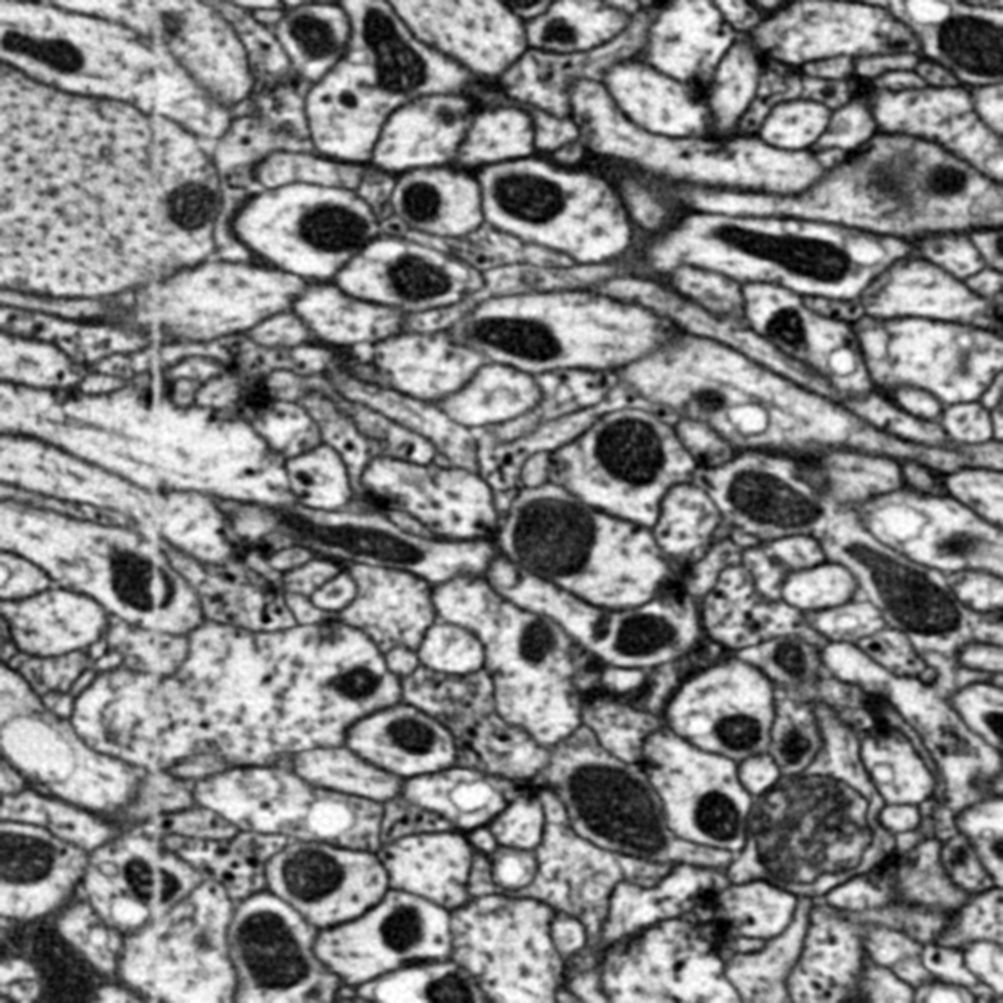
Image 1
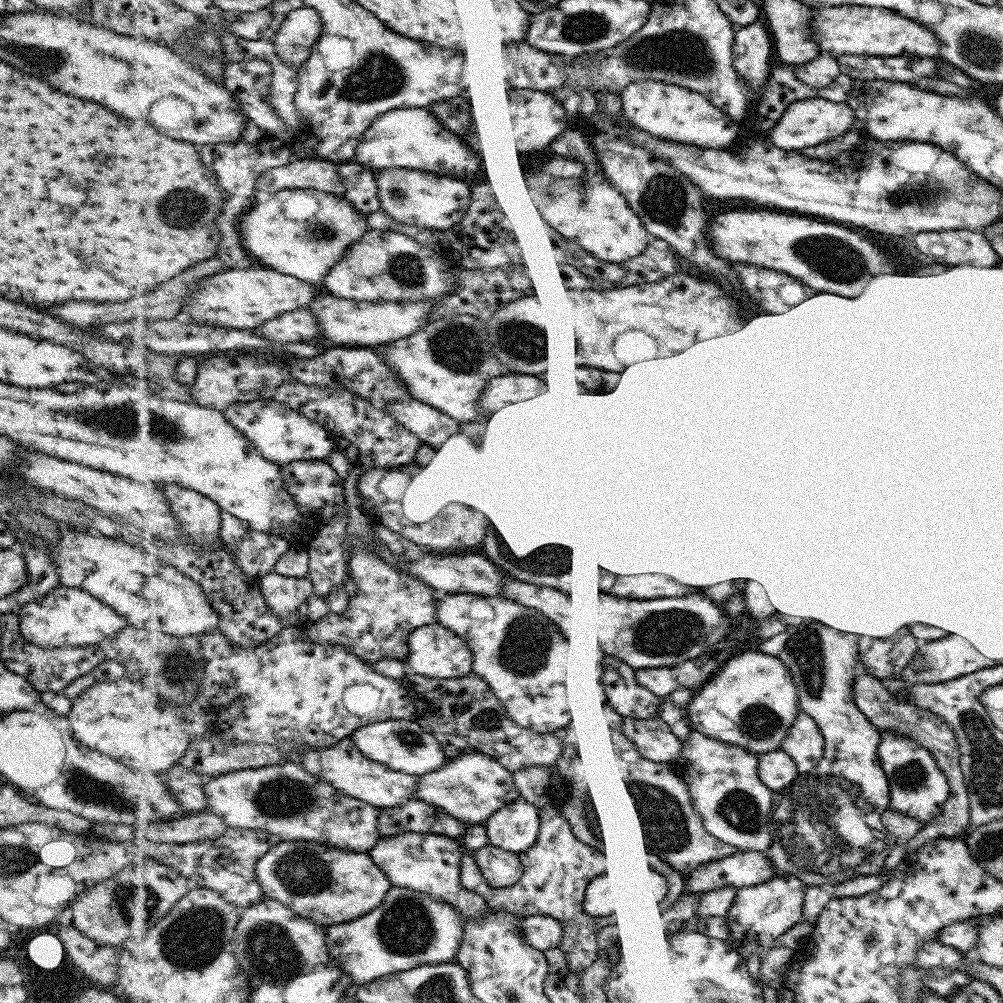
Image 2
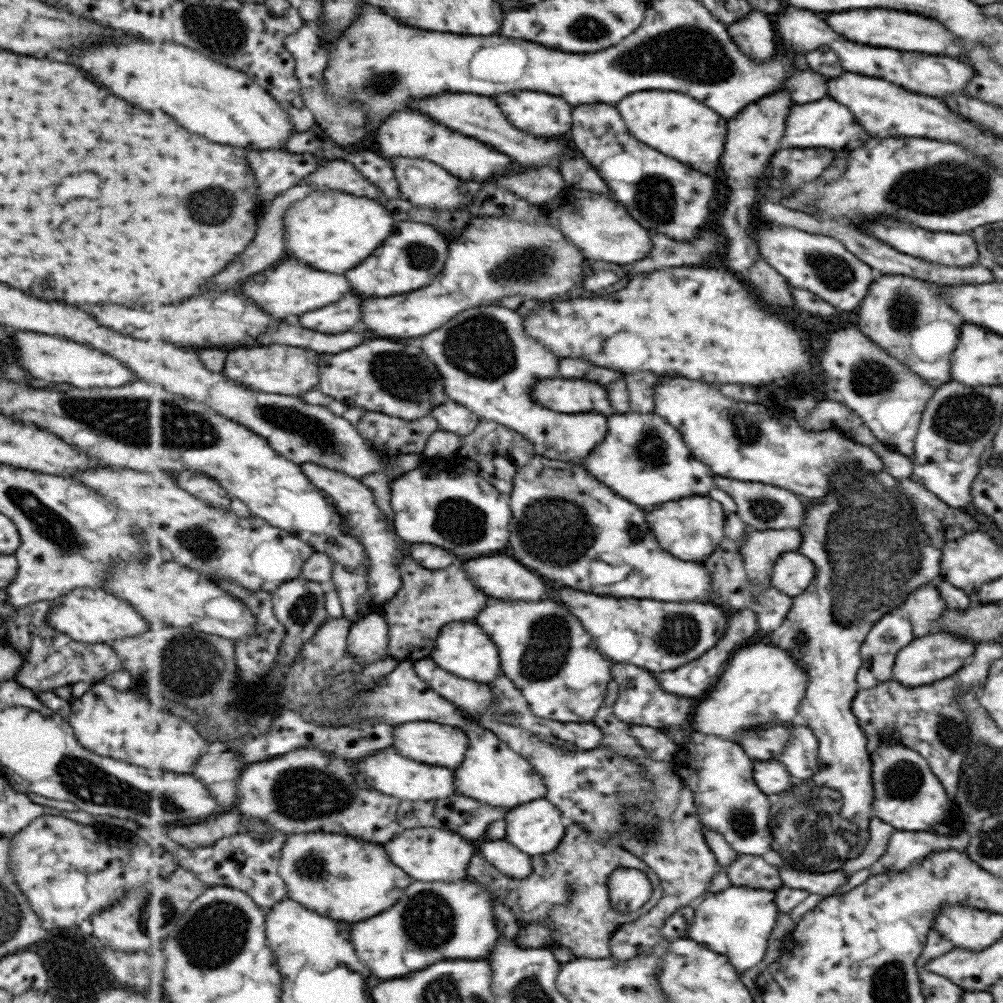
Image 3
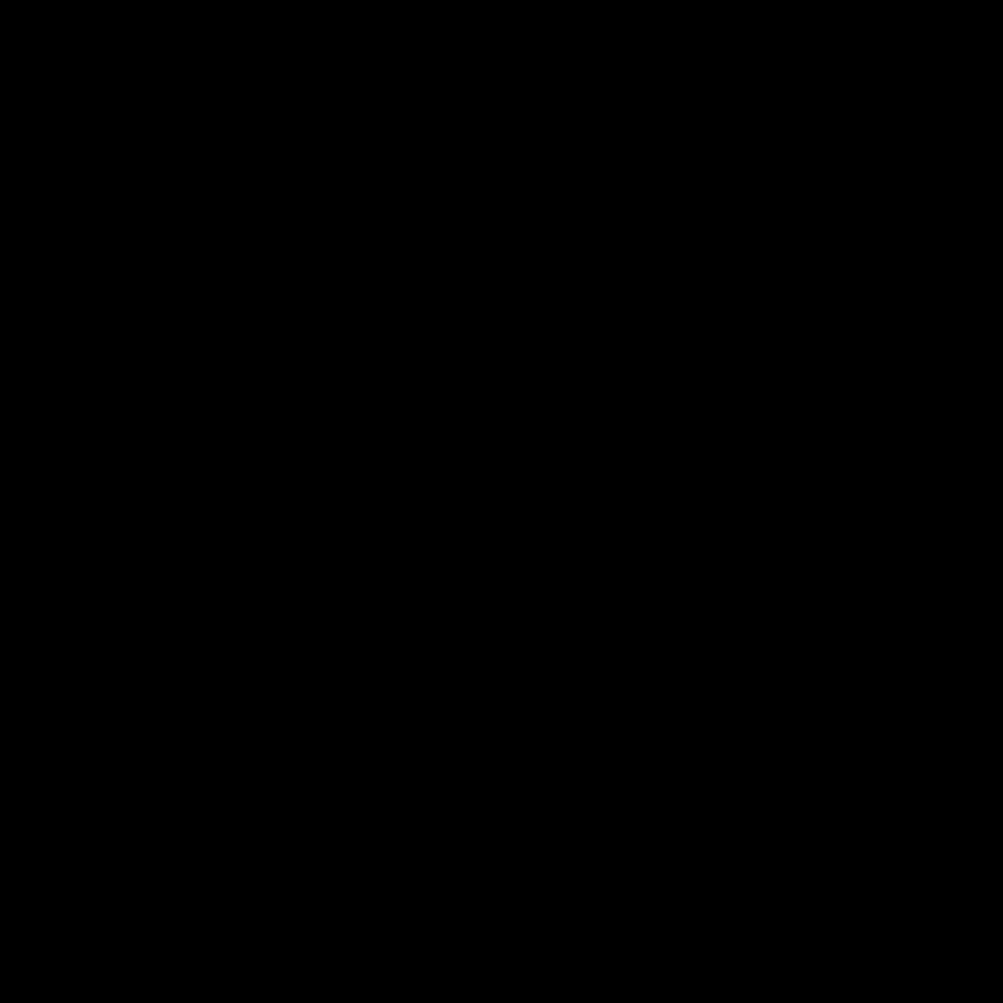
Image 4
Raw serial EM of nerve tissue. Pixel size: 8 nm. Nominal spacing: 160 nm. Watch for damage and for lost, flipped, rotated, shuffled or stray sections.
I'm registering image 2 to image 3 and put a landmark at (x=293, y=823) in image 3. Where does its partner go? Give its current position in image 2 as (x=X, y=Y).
(x=282, y=825)

